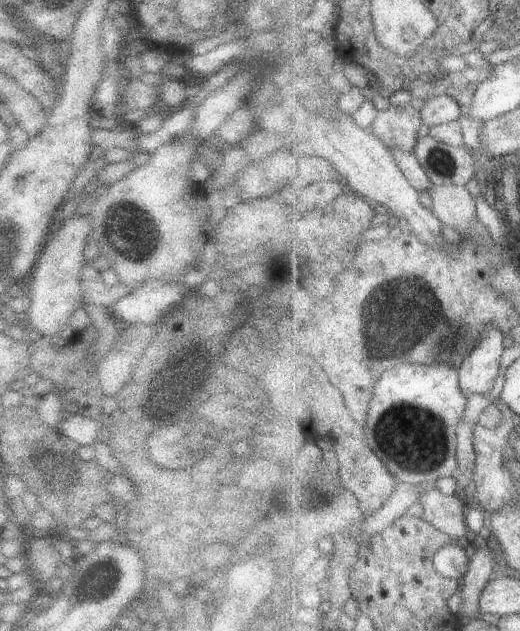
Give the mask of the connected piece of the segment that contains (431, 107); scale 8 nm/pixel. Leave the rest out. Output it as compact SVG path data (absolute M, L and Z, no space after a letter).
M443 95L427 99L420 113L425 125L433 128L460 119L463 107L455 97Z

